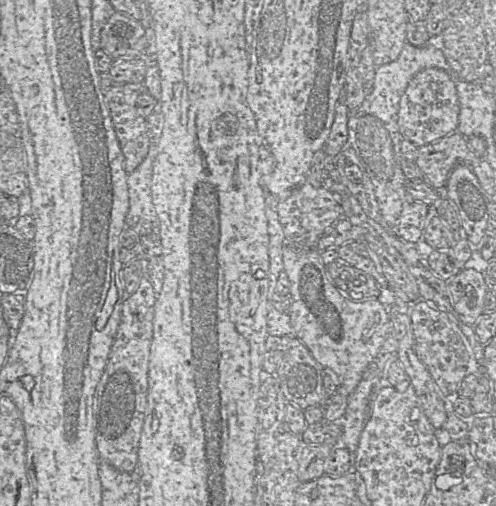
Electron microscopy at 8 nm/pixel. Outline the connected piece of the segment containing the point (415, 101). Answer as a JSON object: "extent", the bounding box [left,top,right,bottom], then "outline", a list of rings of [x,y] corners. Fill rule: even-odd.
{"extent":[398,68,458,147],"outline":[[[427,68],[418,72],[410,80],[400,100],[398,125],[403,138],[422,147],[455,132],[458,120],[458,95],[450,75],[439,68]]]}

